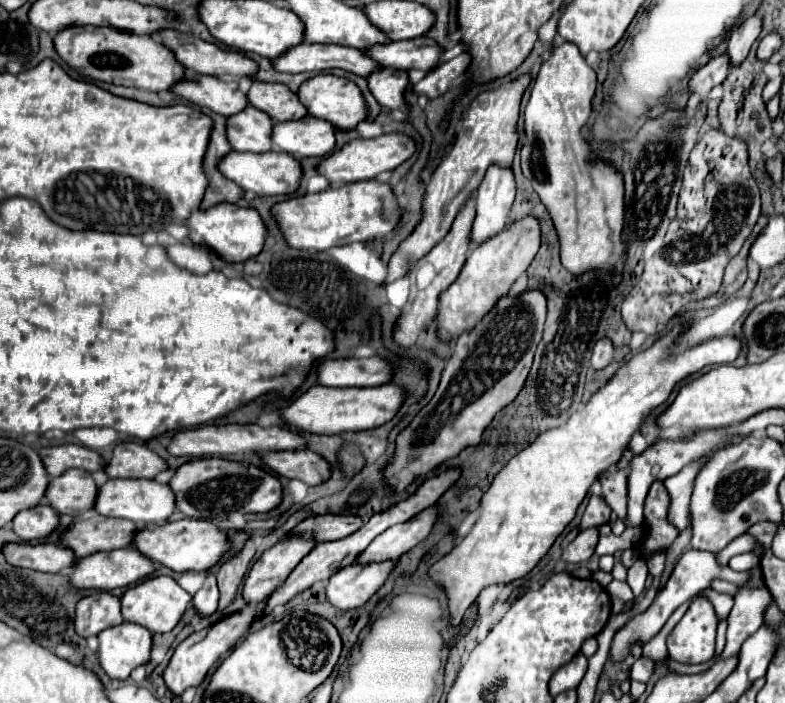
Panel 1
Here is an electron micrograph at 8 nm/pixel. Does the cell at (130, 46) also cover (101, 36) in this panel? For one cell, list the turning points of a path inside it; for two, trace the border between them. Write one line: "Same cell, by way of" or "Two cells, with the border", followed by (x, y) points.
Same cell, by way of (106, 32)

